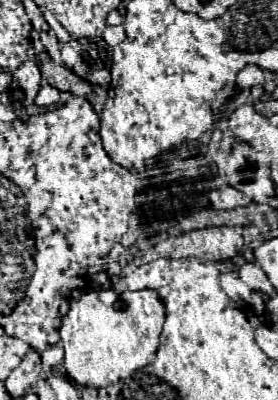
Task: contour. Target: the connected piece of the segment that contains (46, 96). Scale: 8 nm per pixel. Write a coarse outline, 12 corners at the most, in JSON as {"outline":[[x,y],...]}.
{"outline":[[43,83],[35,103],[47,107],[59,101],[59,89]]}

